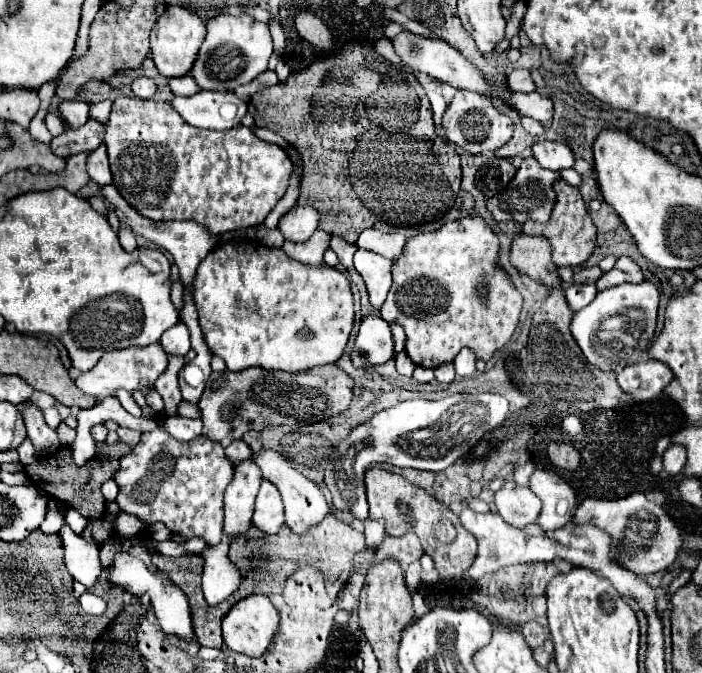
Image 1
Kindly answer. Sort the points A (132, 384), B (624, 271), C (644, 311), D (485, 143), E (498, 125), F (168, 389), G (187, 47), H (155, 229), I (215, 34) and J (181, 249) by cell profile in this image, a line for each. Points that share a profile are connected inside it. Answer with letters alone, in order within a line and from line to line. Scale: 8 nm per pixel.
A
B
C
D E
F
G
H J
I

